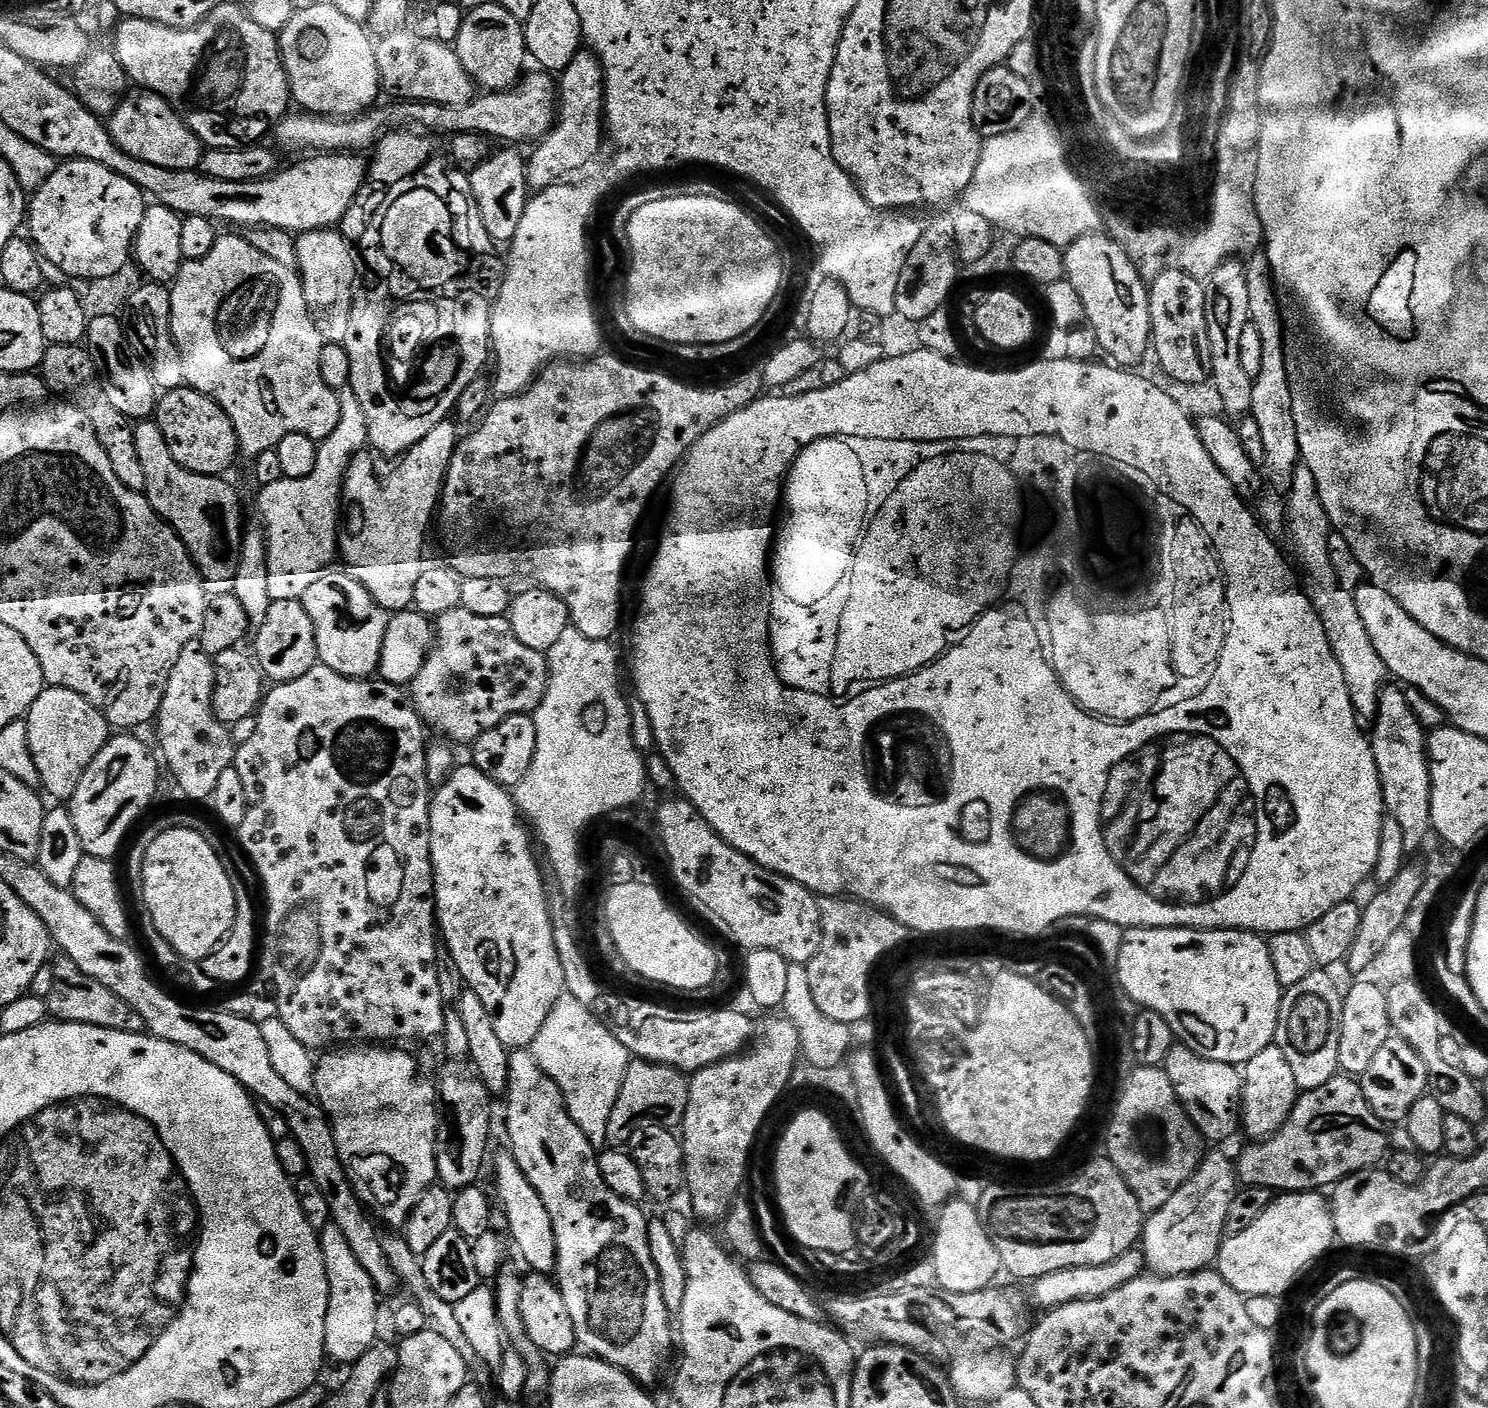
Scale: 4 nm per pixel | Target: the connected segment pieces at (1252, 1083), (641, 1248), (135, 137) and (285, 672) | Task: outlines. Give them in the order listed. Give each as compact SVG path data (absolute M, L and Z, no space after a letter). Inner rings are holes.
M1275 1046L1262 1050L1262 1054L1250 1058L1250 1062L1243 1065L1242 1068L1242 1087L1240 1090L1242 1132L1245 1132L1248 1136L1252 1136L1248 1138L1256 1142L1268 1139L1269 1136L1274 1135L1288 1121L1297 1099L1298 1089L1294 1082L1294 1073L1291 1072L1290 1065L1286 1063L1286 1058L1282 1054L1282 1050L1278 1050Z
M516 1050L508 1057L508 1144L510 1154L518 1162L522 1174L530 1186L538 1192L543 1205L550 1212L556 1235L555 1279L562 1298L566 1298L566 1310L570 1310L570 1322L574 1322L577 1345L585 1353L605 1360L620 1368L641 1386L652 1386L660 1380L674 1344L674 1316L668 1311L666 1298L662 1298L662 1282L658 1270L654 1270L654 1258L650 1258L648 1237L649 1217L644 1216L640 1204L624 1200L606 1182L600 1173L597 1149L584 1137L582 1130L570 1118L564 1105L564 1095L559 1086L538 1066L536 1057L528 1050Z
M132 90L110 117L112 137L131 156L141 156L166 170L191 172L199 169L206 148L189 129L184 117L161 98L147 90Z
M303 599L273 600L266 622L255 633L256 652L254 659L269 681L285 684L294 678L302 678L318 662L314 622L306 614Z

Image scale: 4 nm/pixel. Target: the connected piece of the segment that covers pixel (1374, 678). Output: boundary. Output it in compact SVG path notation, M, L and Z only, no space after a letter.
M1303 462L1296 468L1292 489L1286 493L1286 500L1288 500L1288 540L1296 551L1297 562L1300 563L1299 571L1302 573L1304 592L1311 600L1312 608L1326 630L1326 638L1334 650L1334 658L1338 658L1338 666L1342 666L1342 674L1346 678L1346 690L1350 690L1350 702L1357 717L1364 722L1375 721L1380 695L1384 693L1389 683L1390 673L1382 658L1378 658L1374 642L1370 642L1370 634L1362 622L1362 617L1358 615L1355 595L1346 591L1338 582L1338 574L1334 574L1334 566L1330 563L1328 541L1334 529L1322 506L1314 474L1310 474L1310 466L1306 466Z

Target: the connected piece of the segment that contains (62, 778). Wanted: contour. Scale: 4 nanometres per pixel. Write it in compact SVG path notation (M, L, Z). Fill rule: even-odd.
M51 686L45 687L26 719L30 730L30 754L34 754L34 766L38 766L40 788L56 799L53 801L71 801L90 762L94 762L110 739L108 720L89 700L82 698L82 694Z

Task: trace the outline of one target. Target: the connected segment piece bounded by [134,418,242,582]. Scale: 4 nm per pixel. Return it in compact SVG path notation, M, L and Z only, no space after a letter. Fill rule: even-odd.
M155 419L141 420L135 429L134 446L138 446L138 458L146 473L144 492L150 506L180 535L205 581L231 581L240 561L242 539L240 500L235 490L227 484L227 479L194 474L174 462L170 446L166 446L166 438L162 438L162 430Z

